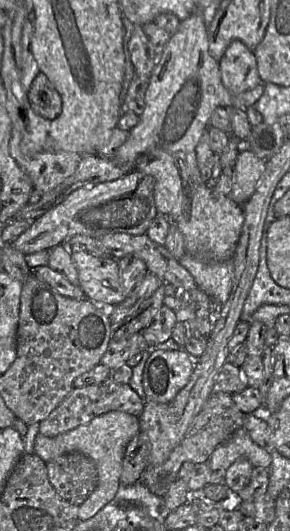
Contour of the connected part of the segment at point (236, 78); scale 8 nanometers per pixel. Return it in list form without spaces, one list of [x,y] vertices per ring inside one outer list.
[[[240,40],[229,44],[219,65],[222,83],[232,95],[245,93],[261,83],[255,55]]]

